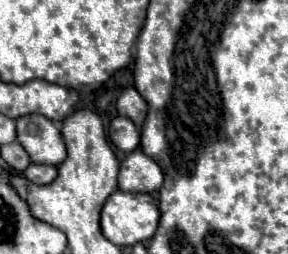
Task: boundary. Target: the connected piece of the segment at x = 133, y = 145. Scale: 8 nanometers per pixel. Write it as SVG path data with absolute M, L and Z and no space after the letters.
M116 116L110 122L108 136L110 136L112 144L118 150L122 150L122 152L132 152L132 150L136 150L140 146L140 132L138 132L138 128L132 124L132 120L128 120L124 116Z

